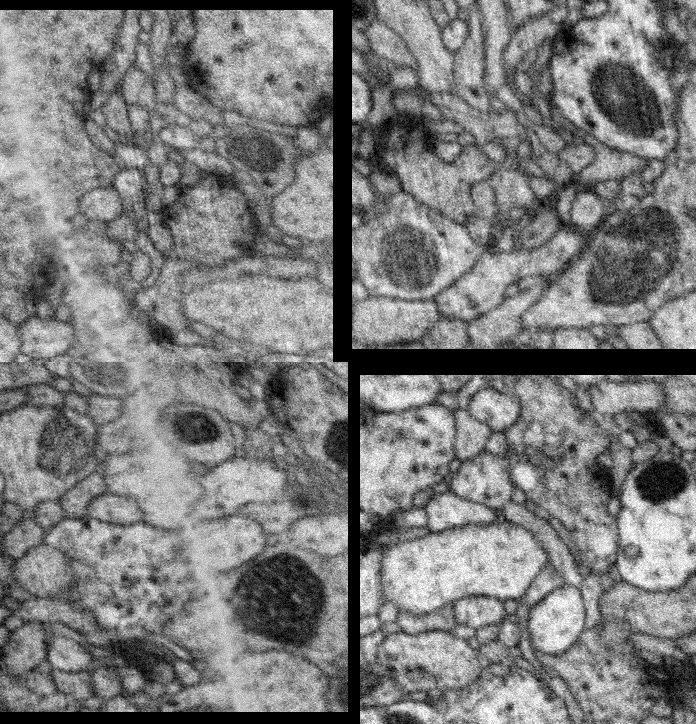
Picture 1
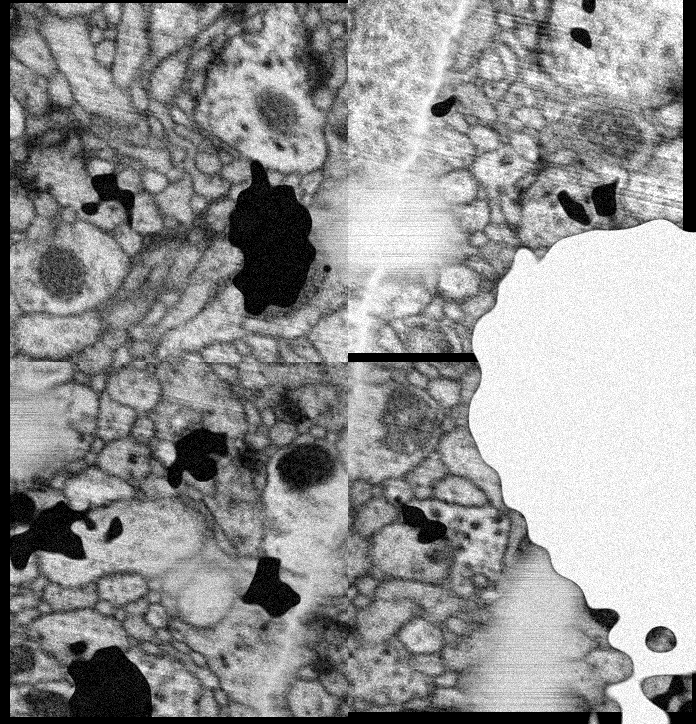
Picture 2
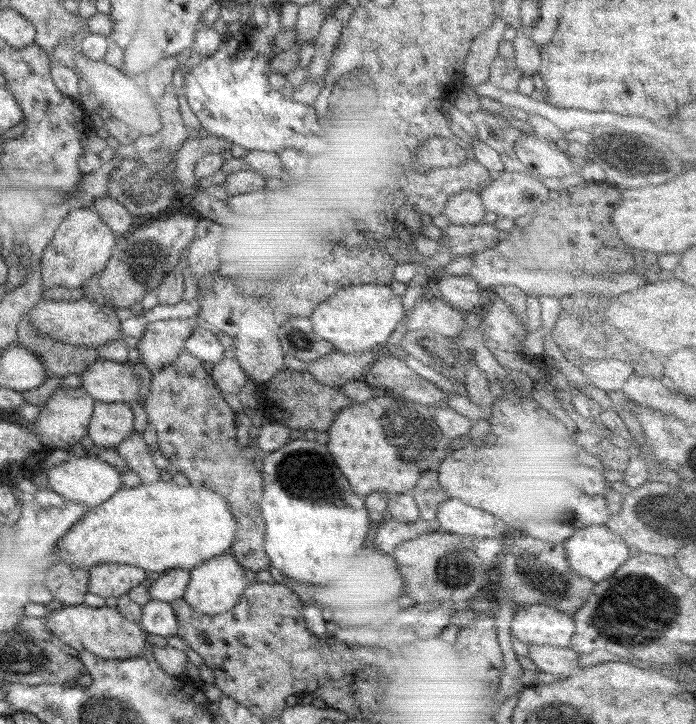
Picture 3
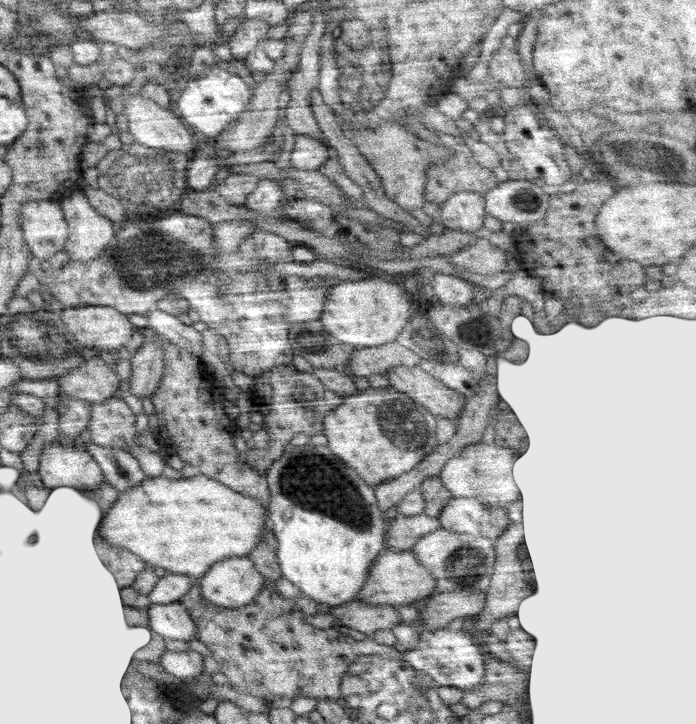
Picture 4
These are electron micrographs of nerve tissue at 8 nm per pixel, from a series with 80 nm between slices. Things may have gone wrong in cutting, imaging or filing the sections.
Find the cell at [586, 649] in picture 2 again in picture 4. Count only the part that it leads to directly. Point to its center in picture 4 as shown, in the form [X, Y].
[519, 644]

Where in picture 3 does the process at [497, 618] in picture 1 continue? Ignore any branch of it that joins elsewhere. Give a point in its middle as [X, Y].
[108, 580]

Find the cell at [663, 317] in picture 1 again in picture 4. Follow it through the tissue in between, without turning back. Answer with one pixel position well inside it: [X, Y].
[368, 313]

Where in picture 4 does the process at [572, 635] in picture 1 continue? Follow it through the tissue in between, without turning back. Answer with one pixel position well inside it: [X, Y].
[232, 584]

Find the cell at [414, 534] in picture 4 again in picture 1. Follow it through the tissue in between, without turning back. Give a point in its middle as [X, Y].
[27, 534]

